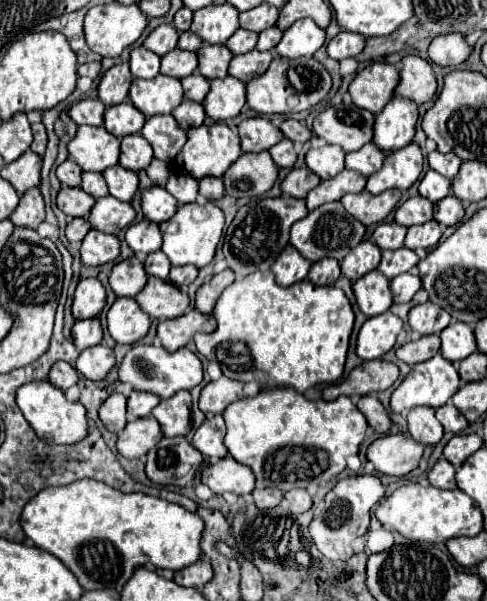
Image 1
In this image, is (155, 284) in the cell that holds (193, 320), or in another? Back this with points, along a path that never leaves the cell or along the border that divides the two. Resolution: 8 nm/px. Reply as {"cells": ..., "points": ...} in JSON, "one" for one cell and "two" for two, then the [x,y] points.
{"cells":"two","points":[[160,321],[180,317],[180,315],[184,315],[184,313],[187,312],[188,309]]}

